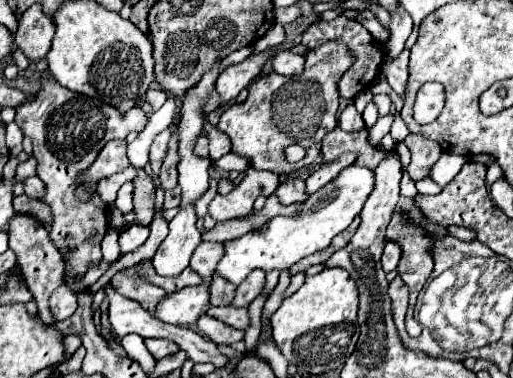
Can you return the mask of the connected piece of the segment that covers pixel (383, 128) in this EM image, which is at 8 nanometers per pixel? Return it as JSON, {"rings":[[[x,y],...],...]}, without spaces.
{"rings":[[[391,113],[387,117],[379,117],[379,121],[369,129],[369,143],[371,145],[379,145],[379,141],[389,133],[393,119],[397,117],[397,113]]]}

